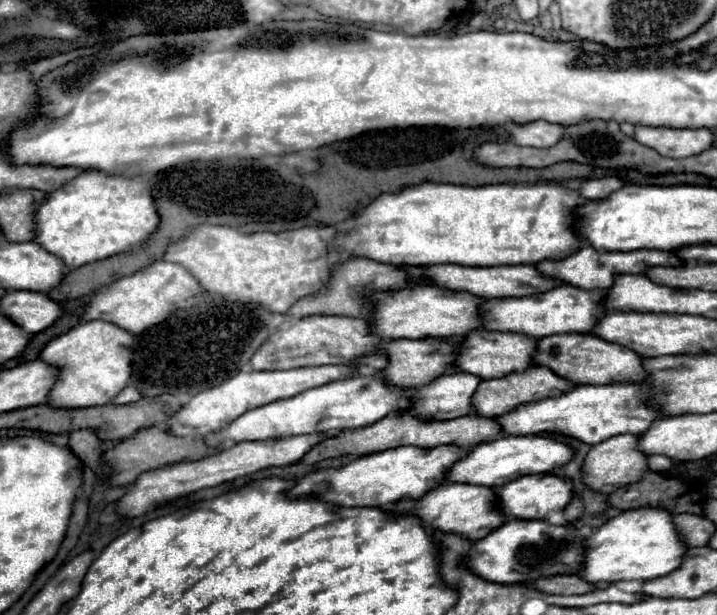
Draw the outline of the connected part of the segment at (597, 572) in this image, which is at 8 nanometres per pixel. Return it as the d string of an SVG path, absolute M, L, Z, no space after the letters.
M641 507L623 511L609 523L601 525L589 539L585 551L583 579L591 583L617 583L625 579L657 579L679 569L687 553L687 541L681 537L673 513L665 507Z

